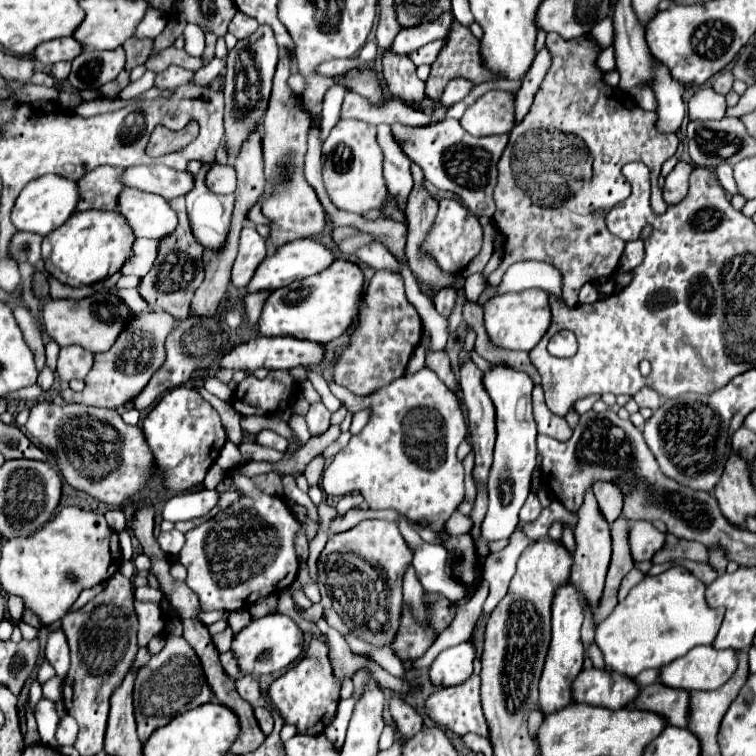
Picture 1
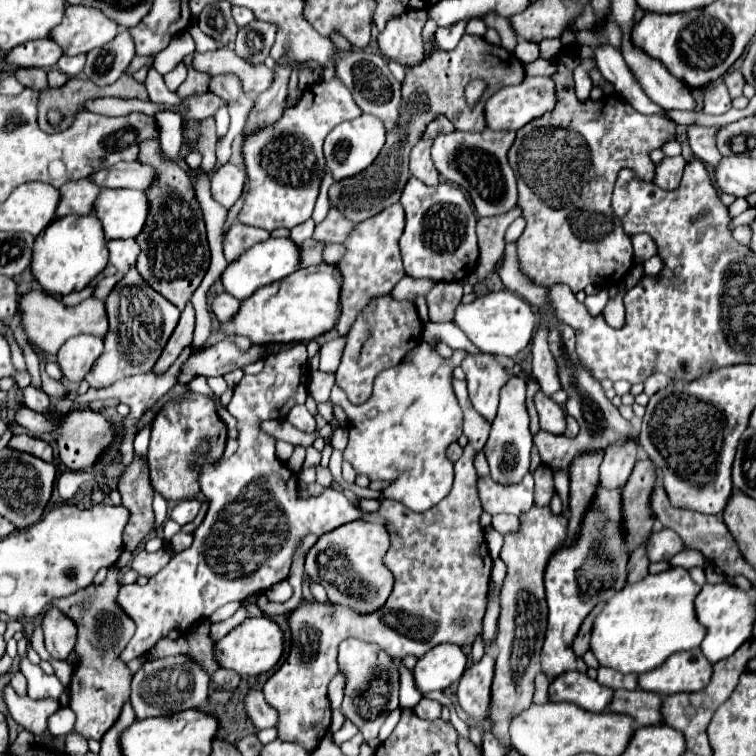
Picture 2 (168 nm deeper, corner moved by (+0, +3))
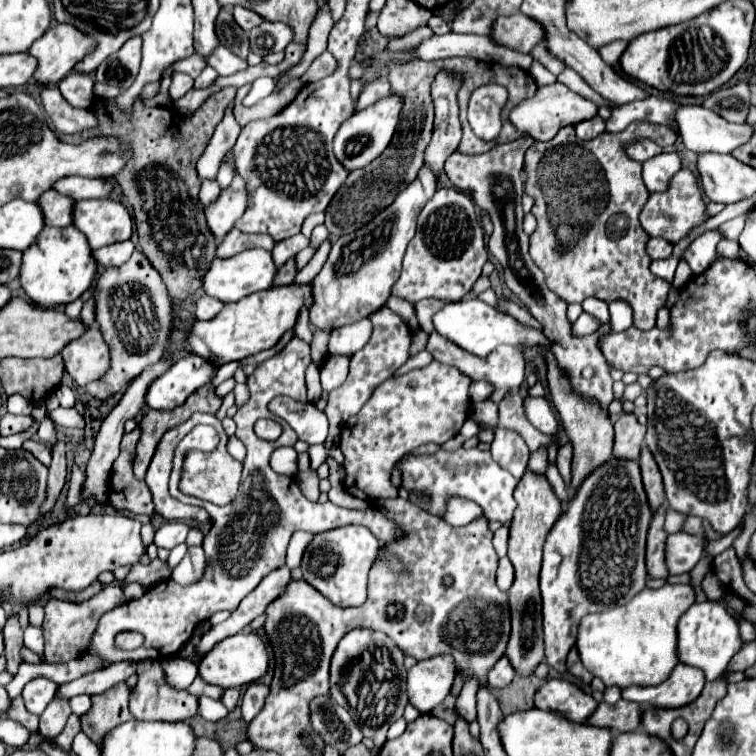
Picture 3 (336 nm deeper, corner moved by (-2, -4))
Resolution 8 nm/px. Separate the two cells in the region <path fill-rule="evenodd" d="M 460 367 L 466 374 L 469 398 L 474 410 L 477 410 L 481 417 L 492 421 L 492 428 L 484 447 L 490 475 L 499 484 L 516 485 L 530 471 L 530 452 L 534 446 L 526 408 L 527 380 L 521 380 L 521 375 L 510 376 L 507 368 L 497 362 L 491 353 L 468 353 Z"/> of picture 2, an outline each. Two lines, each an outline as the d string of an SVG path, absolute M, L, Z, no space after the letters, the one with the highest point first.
M468 353L460 367L466 374L469 398L474 410L486 420L493 421L498 412L501 389L512 376L491 353Z
M512 376L500 392L500 403L496 418L492 421L487 443L484 447L485 457L490 468L490 475L495 482L502 485L516 485L525 474L529 473L530 452L533 437L530 432L530 418L526 408L526 383L523 376Z

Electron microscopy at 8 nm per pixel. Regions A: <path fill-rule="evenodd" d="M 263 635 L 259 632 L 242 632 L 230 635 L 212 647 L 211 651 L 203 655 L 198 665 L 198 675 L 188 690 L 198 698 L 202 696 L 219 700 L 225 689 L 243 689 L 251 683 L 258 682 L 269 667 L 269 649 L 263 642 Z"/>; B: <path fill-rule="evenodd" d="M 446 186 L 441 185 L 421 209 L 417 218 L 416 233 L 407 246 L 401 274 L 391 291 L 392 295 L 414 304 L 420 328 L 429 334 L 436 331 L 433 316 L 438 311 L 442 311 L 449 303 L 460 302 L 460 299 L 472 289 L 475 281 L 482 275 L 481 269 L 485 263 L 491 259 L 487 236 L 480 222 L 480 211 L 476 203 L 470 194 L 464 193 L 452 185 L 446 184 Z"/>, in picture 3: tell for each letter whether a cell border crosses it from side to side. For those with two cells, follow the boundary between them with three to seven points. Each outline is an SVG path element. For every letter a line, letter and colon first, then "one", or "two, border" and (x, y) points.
A: two, border (198, 673), (207, 682), (216, 684), (224, 689)
B: two, border (452, 301), (429, 296), (413, 303)

